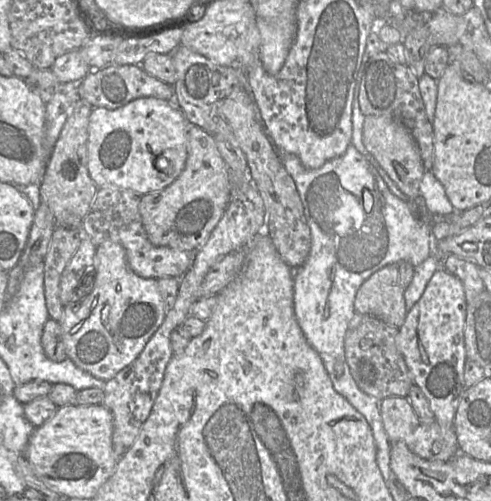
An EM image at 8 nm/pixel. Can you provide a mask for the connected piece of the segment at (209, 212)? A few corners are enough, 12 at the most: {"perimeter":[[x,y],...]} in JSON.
{"perimeter":[[189,125],[187,159],[141,196],[155,246],[196,252],[222,217],[231,173]]}

